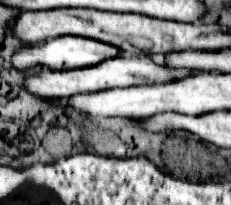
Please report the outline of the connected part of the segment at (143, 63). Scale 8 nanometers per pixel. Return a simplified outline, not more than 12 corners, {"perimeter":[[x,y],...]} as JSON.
{"perimeter":[[116,56],[80,70],[42,70],[26,80],[60,98],[186,78],[150,56]]}

